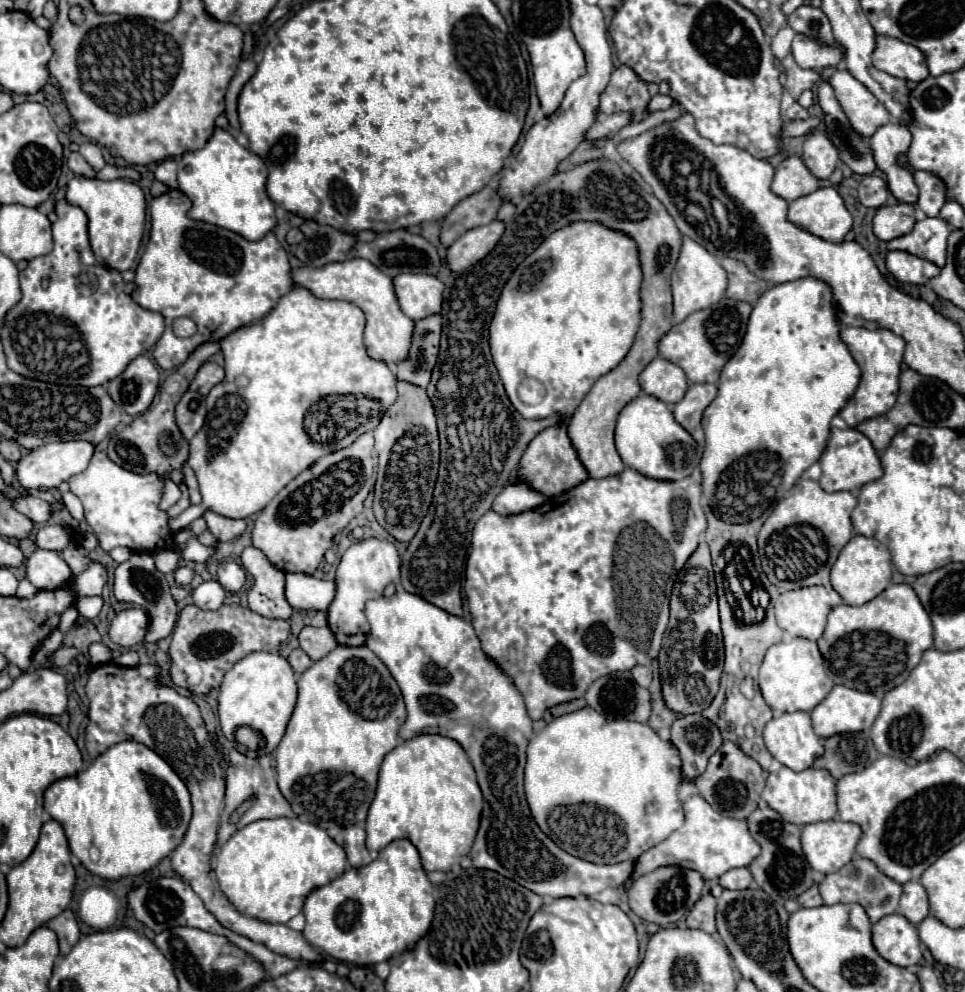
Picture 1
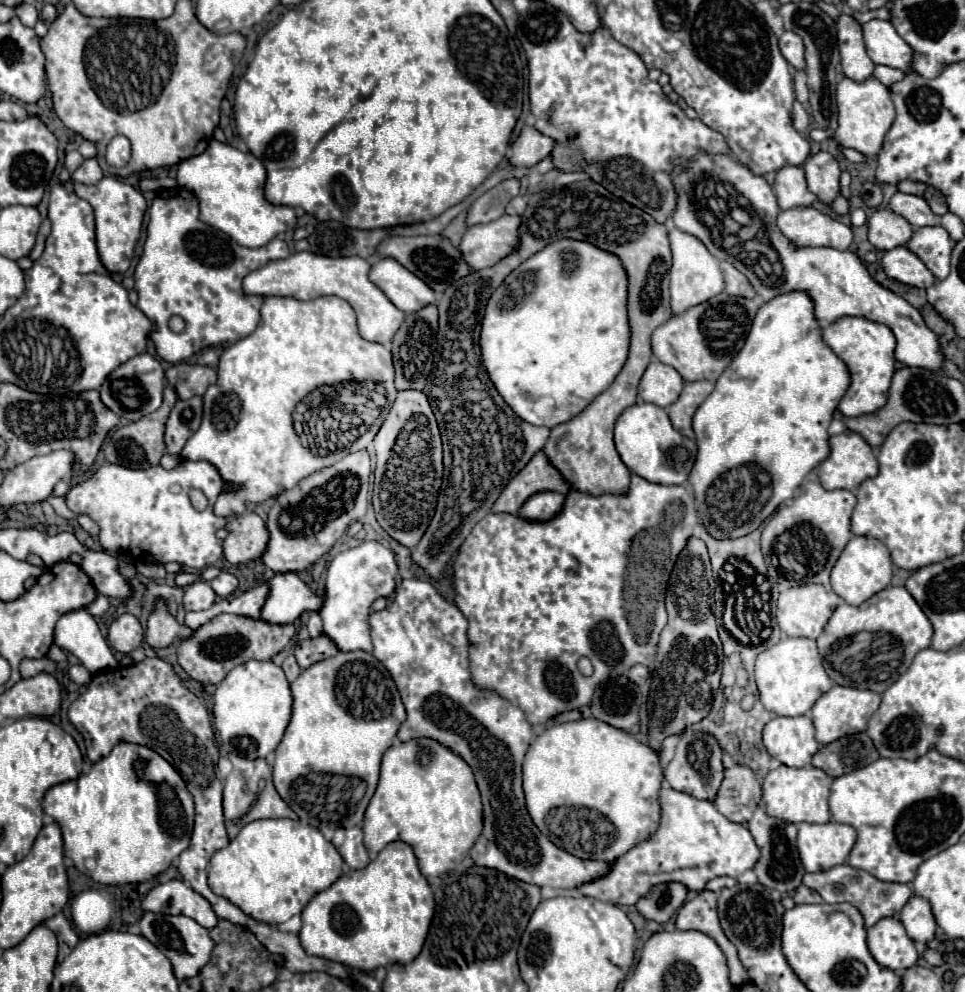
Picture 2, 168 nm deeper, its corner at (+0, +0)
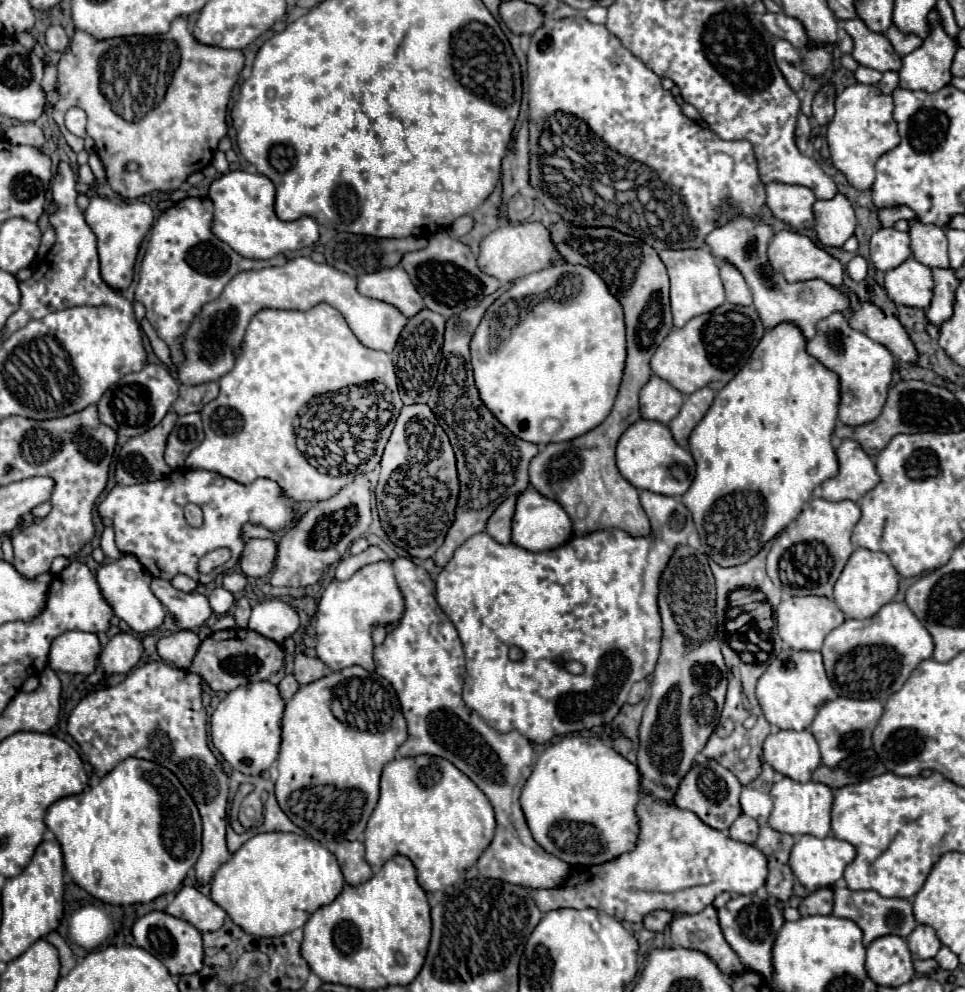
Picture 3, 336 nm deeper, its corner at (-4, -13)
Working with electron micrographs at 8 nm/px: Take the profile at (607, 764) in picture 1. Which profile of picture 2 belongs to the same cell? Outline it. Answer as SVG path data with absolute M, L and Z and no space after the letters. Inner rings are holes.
M593 717L549 727L543 735L539 735L533 741L533 745L529 747L525 761L523 761L523 791L525 791L527 811L533 819L533 823L539 827L539 831L543 831L543 835L547 835L547 839L551 839L551 843L555 843L559 849L565 849L567 853L571 853L579 859L597 859L597 861L613 863L617 857L627 853L635 843L641 843L651 833L655 833L655 829L659 827L659 817L661 817L661 807L657 801L659 787L661 787L661 759L659 759L659 755L655 751L651 751L651 747L647 747L645 743L635 741L629 733L619 731L615 727L607 727L607 723L599 723L599 719L593 719Z

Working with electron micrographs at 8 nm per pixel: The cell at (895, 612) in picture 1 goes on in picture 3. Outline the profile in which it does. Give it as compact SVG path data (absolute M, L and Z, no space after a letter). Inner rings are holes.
M889 602L885 604L875 616L865 620L845 620L839 628L835 628L821 648L823 664L827 670L827 676L831 680L831 686L839 696L855 698L855 700L879 700L881 704L887 702L891 694L895 694L911 676L911 672L927 658L933 656L933 640L927 628L917 620L917 616L907 608L905 602Z

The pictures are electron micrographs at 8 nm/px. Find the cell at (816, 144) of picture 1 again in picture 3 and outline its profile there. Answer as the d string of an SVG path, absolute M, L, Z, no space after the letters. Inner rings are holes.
M837 192L831 200L813 204L815 232L823 246L843 246L855 230L855 212L849 198Z

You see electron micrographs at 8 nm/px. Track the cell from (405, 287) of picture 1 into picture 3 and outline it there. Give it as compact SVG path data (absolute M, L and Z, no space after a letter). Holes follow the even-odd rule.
M401 266L363 274L357 280L357 290L363 296L395 306L405 318L413 318L423 310L423 298L415 292L415 286L407 280L407 272Z

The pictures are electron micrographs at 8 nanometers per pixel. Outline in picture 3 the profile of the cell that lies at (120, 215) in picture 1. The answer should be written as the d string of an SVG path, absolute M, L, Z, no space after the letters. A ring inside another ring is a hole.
M91 196L91 202L85 210L85 220L97 236L103 280L117 292L127 290L129 284L133 282L133 266L135 266L139 246L153 224L153 210L145 202L139 202L139 200L117 204L103 196Z

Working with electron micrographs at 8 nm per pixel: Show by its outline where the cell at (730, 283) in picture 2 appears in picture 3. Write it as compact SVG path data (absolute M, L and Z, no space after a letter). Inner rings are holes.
M723 262L721 264L721 280L723 280L725 292L727 292L727 300L731 304L739 304L739 306L751 306L753 304L751 290L745 284L745 280L737 268Z

